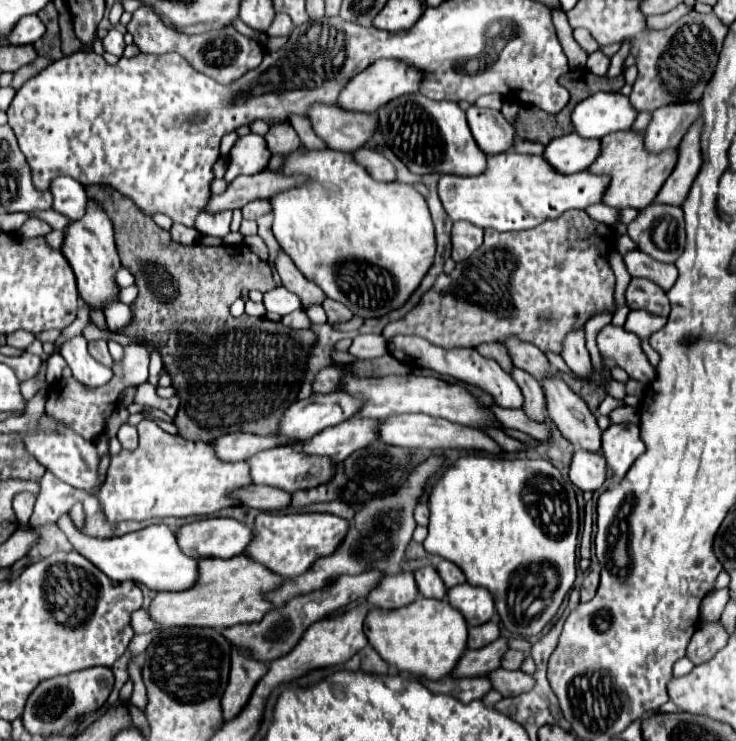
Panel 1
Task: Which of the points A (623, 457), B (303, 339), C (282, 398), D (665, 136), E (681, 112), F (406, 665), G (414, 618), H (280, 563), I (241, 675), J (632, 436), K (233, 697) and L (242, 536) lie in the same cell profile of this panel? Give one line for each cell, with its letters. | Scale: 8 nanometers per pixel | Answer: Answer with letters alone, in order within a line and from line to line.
A J
B C
D E
F G
H
I K
L

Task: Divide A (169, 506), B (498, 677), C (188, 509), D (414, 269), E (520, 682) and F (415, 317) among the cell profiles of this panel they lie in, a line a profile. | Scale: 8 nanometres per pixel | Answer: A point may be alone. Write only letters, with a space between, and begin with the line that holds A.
A C
B E
D
F

